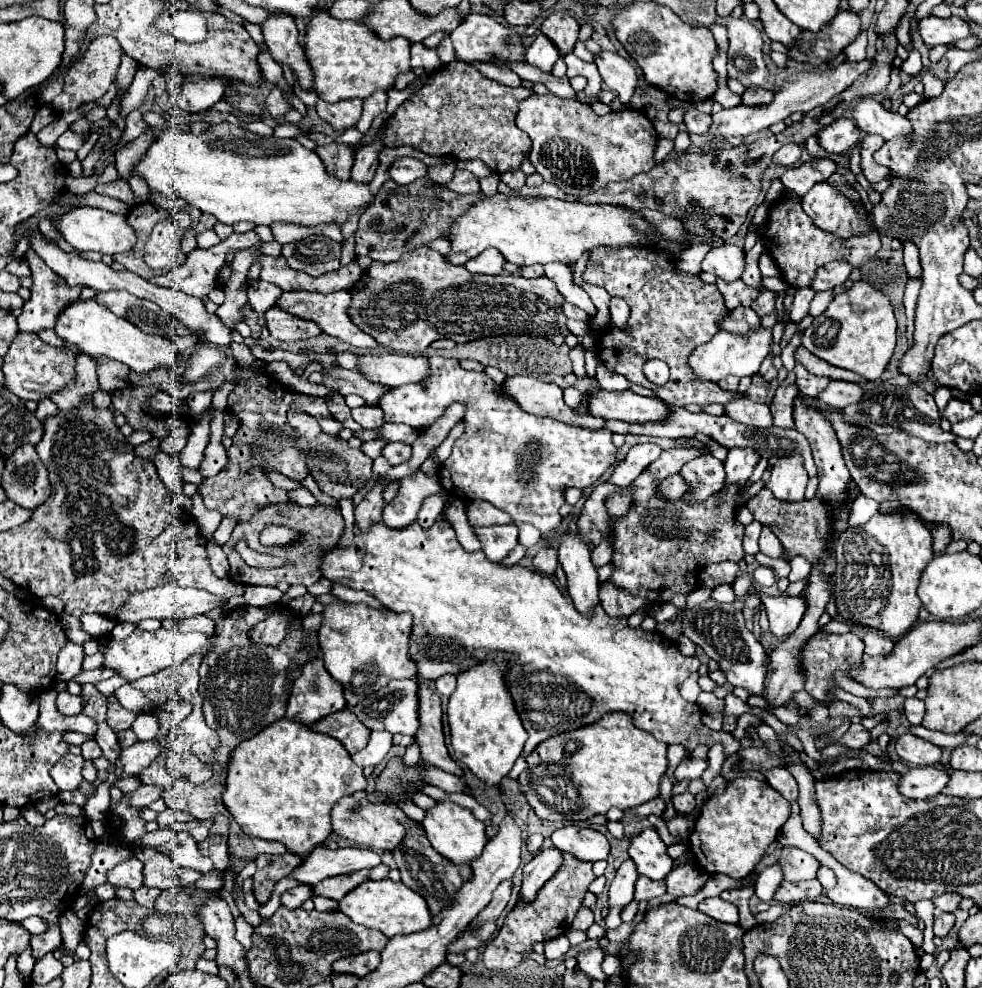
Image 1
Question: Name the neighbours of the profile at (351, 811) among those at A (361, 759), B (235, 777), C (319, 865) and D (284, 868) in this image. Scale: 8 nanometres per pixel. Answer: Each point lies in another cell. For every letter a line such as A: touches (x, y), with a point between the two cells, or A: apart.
A: apart
B: touches (333, 807)
C: touches (368, 848)
D: apart

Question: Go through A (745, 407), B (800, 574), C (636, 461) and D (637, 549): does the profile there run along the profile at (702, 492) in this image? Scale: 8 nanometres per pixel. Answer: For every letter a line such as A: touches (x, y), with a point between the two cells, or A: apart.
A: apart
B: apart
C: apart
D: touches (687, 461)

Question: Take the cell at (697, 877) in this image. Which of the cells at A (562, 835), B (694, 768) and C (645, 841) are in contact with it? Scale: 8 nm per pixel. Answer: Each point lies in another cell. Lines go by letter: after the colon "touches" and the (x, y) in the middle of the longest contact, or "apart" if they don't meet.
A: apart
B: apart
C: touches (669, 871)

